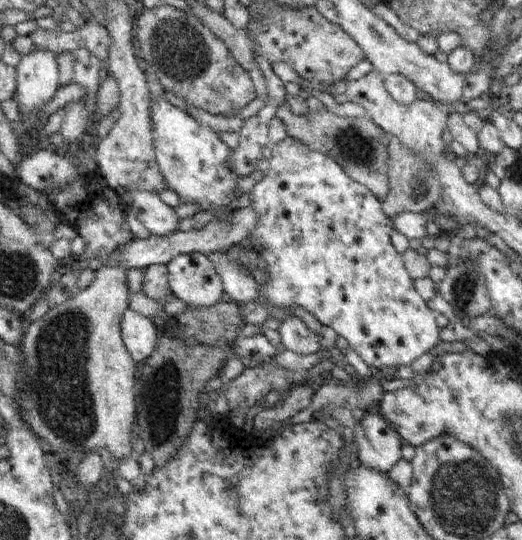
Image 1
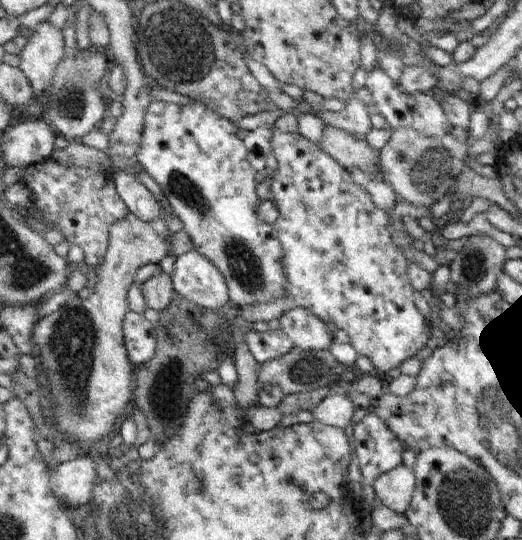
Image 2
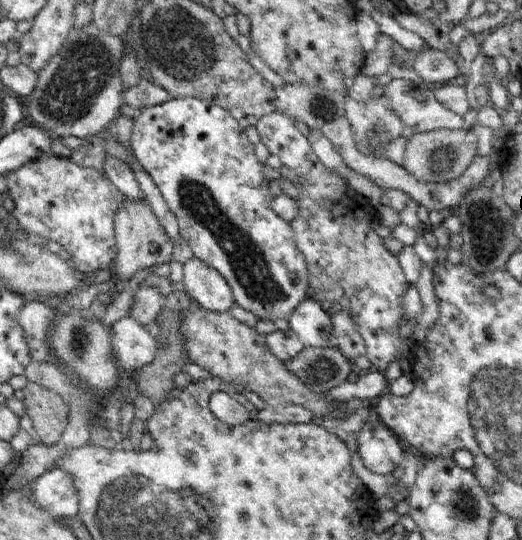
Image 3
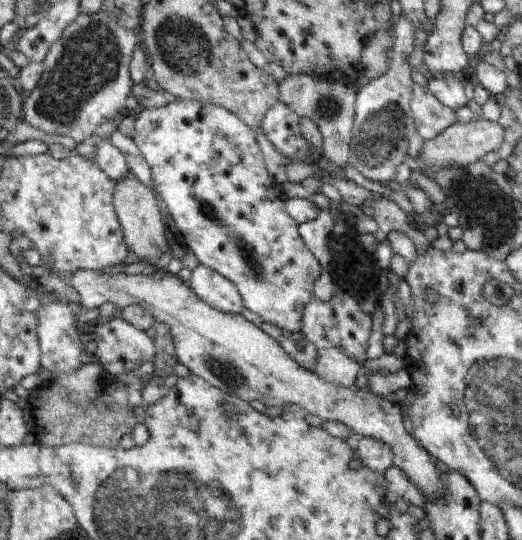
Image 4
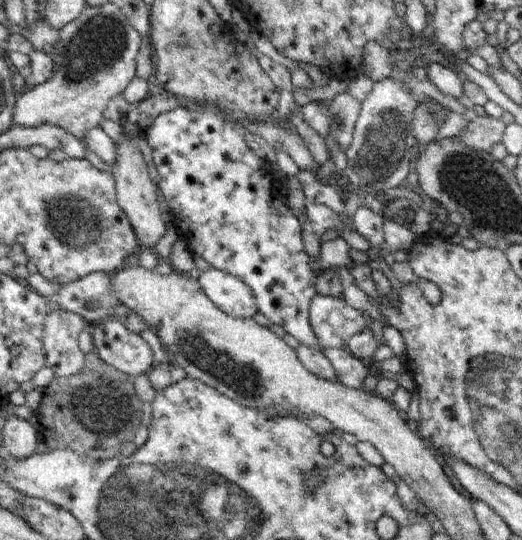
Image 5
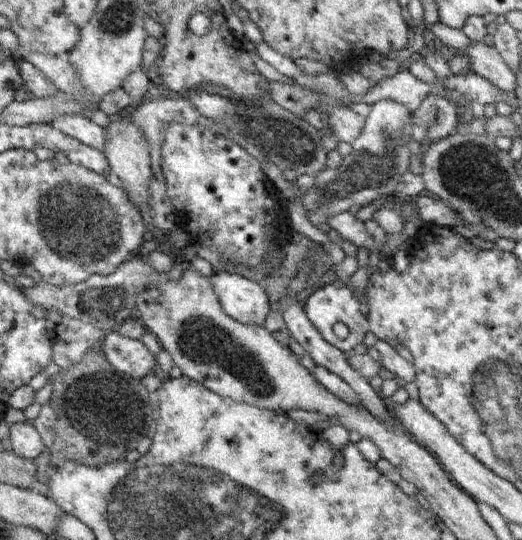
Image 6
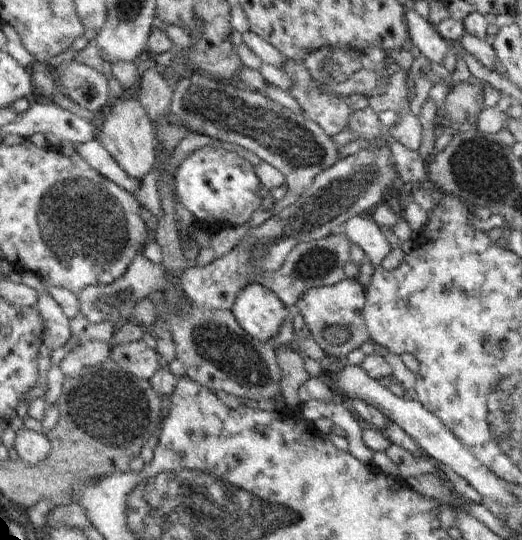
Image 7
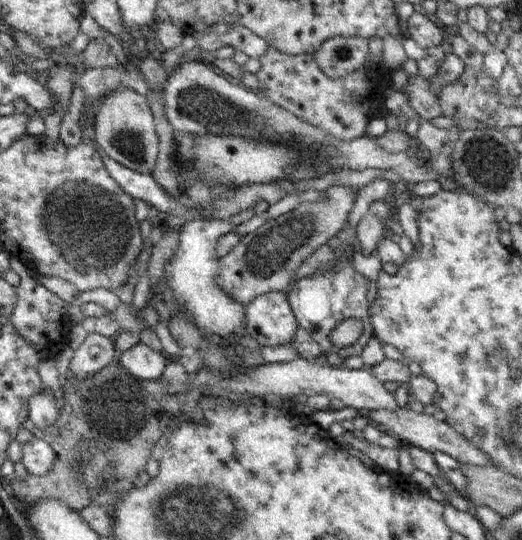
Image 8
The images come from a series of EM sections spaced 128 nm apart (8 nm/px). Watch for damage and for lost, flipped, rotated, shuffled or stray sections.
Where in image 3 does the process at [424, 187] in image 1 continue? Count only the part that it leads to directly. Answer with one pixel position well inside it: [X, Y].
[437, 157]

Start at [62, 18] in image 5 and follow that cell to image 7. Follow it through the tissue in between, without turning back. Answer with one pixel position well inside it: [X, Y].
[91, 6]

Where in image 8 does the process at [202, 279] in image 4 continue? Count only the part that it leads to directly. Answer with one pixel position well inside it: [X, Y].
[271, 322]

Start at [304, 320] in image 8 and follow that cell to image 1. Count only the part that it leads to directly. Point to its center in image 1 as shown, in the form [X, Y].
[295, 337]

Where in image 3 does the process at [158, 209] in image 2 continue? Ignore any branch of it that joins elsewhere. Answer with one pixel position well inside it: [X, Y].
[120, 173]

